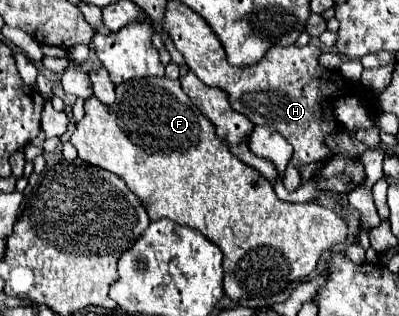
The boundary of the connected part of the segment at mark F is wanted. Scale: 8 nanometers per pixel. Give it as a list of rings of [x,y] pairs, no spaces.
[[[166,77],[132,79],[116,87],[116,101],[112,107],[90,97],[84,103],[84,109],[86,115],[70,137],[78,157],[118,175],[130,191],[140,197],[152,221],[168,217],[178,225],[200,231],[206,239],[216,243],[224,253],[224,291],[230,299],[272,297],[292,281],[310,275],[324,251],[336,243],[344,243],[346,223],[342,217],[318,203],[280,201],[268,179],[230,155],[228,143],[216,139],[212,123],[196,111],[196,105],[182,91],[180,81],[170,81]]]

